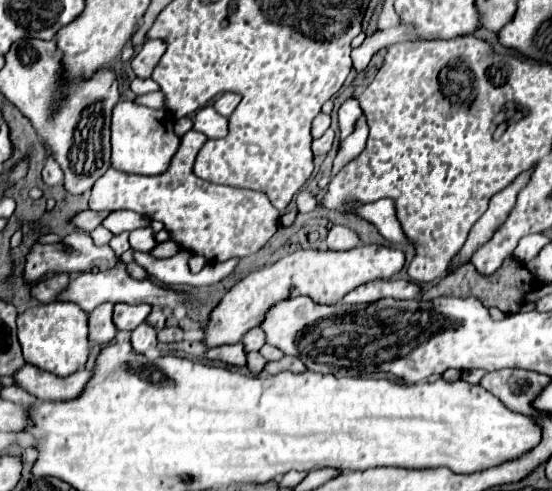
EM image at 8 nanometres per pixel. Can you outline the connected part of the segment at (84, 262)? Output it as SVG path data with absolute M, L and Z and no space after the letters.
M71 233L61 243L33 245L31 253L27 255L27 263L25 263L25 279L29 283L33 283L45 273L81 273L81 271L87 271L93 267L97 267L101 271L109 271L115 265L117 265L117 255L113 253L113 249L109 245L97 247L87 233Z

